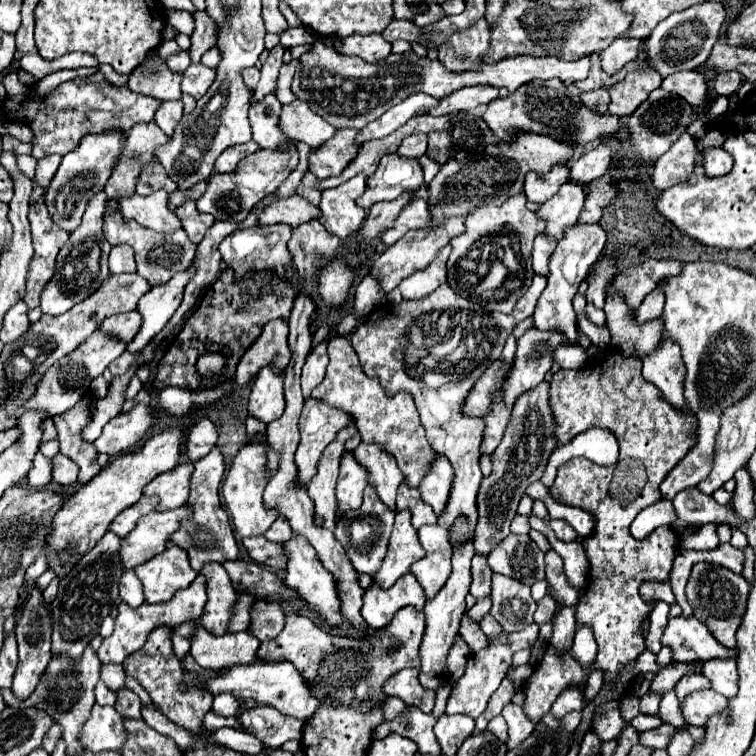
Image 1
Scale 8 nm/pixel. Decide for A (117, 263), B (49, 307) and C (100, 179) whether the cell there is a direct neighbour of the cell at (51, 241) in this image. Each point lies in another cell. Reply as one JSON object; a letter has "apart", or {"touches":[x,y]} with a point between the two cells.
{"A":"apart","B":{"touches":[53,272]},"C":{"touches":[51,218]}}

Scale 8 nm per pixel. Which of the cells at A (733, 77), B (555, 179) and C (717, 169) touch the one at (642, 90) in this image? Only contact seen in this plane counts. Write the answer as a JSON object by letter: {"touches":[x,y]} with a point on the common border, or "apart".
{"A":"apart","B":"apart","C":"apart"}

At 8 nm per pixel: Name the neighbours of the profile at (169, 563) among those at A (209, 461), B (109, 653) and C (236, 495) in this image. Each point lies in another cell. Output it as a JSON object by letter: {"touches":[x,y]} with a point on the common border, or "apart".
{"A":{"touches":[187,556]},"B":{"touches":[173,594]},"C":"apart"}

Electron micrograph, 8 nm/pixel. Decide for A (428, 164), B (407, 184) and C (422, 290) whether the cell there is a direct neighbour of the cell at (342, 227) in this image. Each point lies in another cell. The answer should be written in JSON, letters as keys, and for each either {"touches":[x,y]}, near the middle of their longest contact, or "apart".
{"A":"apart","B":{"touches":[364,187]},"C":"apart"}

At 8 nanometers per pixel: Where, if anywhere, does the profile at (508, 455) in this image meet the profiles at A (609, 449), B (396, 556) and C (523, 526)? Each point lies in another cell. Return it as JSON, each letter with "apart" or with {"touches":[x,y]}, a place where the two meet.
{"A":{"touches":[547,461]},"B":"apart","C":{"touches":[510,523]}}

